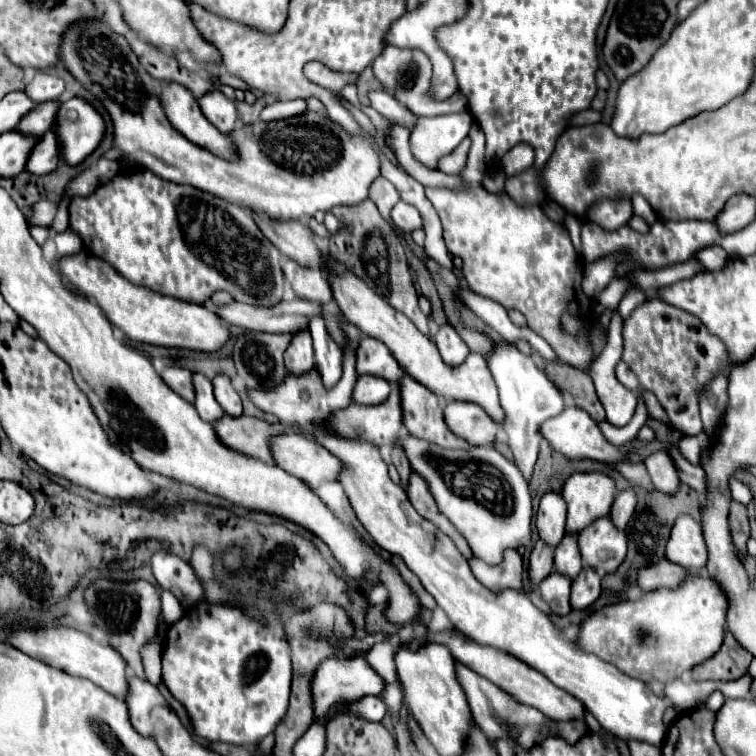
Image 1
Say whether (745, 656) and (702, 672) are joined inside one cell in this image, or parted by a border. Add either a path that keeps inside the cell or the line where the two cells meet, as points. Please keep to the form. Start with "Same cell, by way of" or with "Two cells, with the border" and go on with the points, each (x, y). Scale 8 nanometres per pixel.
Same cell, by way of (731, 652)

